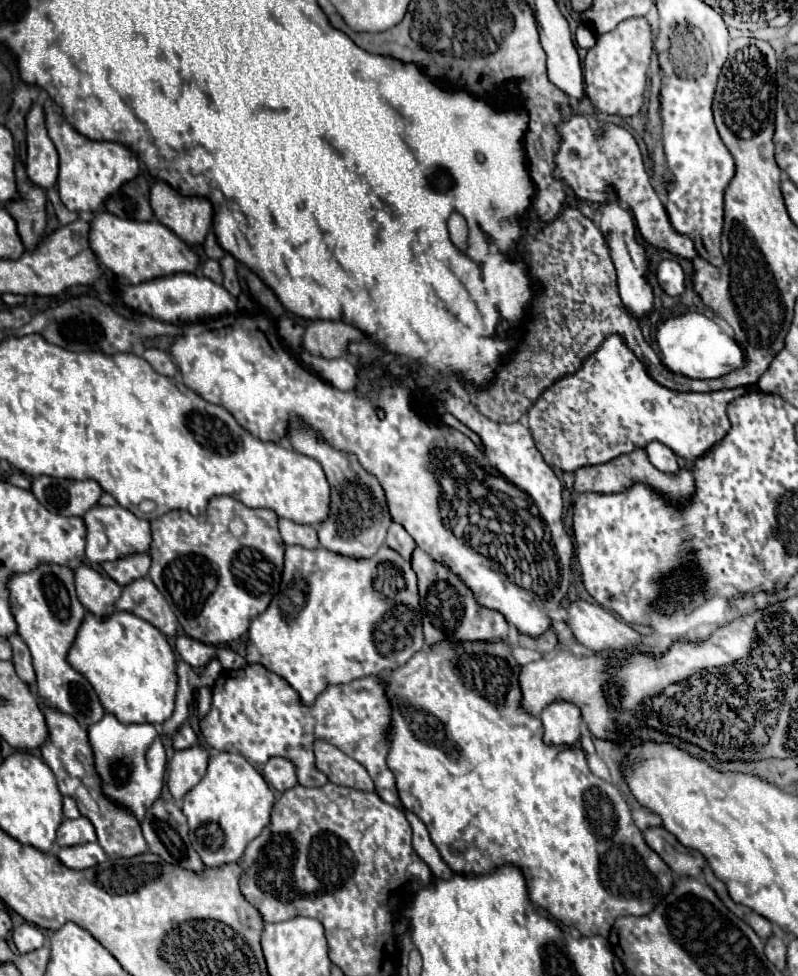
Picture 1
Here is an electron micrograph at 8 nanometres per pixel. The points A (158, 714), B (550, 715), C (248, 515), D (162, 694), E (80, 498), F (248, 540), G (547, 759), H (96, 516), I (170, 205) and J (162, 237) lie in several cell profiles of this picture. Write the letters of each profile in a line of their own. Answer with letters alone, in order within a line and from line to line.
A D
B
C F
E
G
H
I
J

